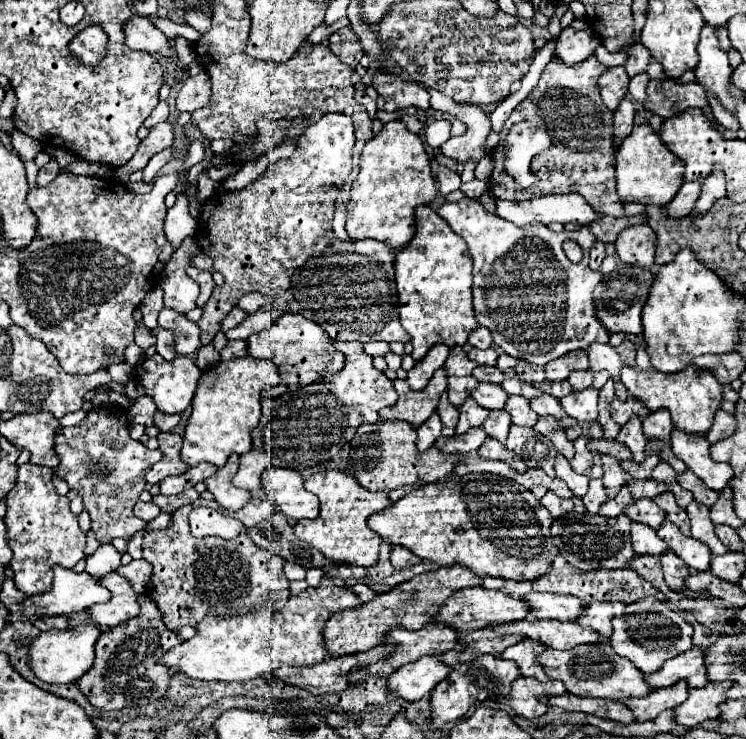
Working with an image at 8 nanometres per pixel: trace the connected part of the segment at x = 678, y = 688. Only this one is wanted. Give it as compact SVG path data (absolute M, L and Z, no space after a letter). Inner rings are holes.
M677 682L675 686L653 690L645 698L629 698L623 704L633 712L637 722L645 722L645 720L655 718L663 710L669 710L669 708L675 708L675 706L683 704L687 700L687 696L689 696L687 684L685 682Z

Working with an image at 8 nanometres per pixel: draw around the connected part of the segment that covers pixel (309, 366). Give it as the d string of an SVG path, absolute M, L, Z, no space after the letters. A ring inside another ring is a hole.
M283 314L281 318L273 320L265 330L253 334L247 340L247 350L253 358L271 360L279 368L279 374L287 376L287 384L277 386L277 394L283 394L287 390L299 390L315 382L321 374L335 374L343 368L345 362L343 354L333 348L331 338L325 334L325 330L299 314Z

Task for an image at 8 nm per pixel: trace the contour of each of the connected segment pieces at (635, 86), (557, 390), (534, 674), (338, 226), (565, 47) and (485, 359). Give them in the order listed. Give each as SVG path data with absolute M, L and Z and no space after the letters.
M643 72L643 74L637 74L637 76L633 76L633 78L631 78L629 94L631 94L631 98L633 98L633 100L643 102L643 100L647 98L647 94L645 94L645 86L647 86L647 82L649 82L649 76L647 76L645 72Z
M563 380L563 382L541 382L537 388L551 394L557 400L561 400L563 396L567 396L571 392L571 384L567 380Z
M523 640L523 642L515 644L515 646L509 646L509 648L501 654L501 658L513 660L513 662L519 666L521 676L531 676L531 678L537 678L539 682L547 682L549 678L547 678L545 670L543 670L539 664L535 664L537 654L541 654L543 650L545 650L543 644L533 642L533 640Z
M344 207L336 208L333 218L333 232L335 232L335 236L337 236L337 238L341 238L341 240L349 240L347 232L345 232L346 212L347 209Z
M565 28L557 40L557 56L567 64L567 66L575 66L583 60L587 60L589 56L595 54L595 48L599 46L599 36L593 32L585 32L585 30L573 30L573 28Z
M473 348L469 352L469 358L475 360L477 364L487 364L487 366L495 366L497 364L497 350L495 348L487 348L487 350L479 350L479 348Z

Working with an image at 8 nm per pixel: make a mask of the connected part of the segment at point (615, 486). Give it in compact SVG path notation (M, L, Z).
M603 456L601 460L603 460L603 468L605 468L603 486L607 490L615 492L615 490L619 490L631 482L631 476L627 472L623 472L623 468L619 466L619 462L613 456Z

